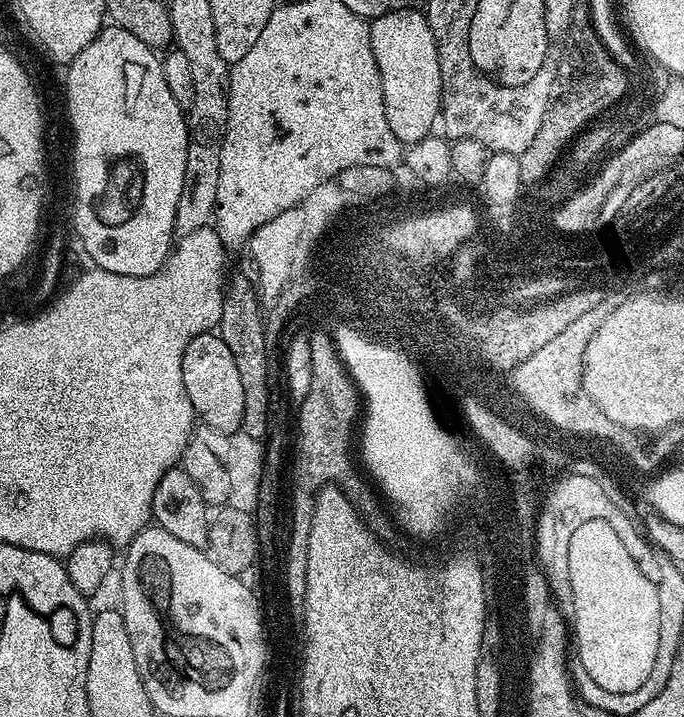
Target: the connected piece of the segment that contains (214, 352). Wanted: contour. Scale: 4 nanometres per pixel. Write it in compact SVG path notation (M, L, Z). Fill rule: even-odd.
M215 331L198 334L186 346L186 354L182 354L182 386L186 386L186 398L190 398L195 419L201 425L225 434L243 429L246 397L242 394L242 378L230 346Z

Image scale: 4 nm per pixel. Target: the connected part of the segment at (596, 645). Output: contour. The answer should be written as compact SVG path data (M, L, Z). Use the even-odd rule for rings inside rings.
M590 521L578 527L578 530L570 537L569 562L570 585L574 598L574 614L571 619L576 623L576 630L574 626L574 652L580 655L579 667L584 668L586 674L590 674L590 678L594 678L594 682L598 682L598 686L602 686L602 690L611 690L614 696L630 694L634 690L638 690L638 686L642 686L642 682L646 682L658 653L659 606L656 584L650 582L650 578L646 578L646 574L642 574L642 570L638 570L638 562L634 562L633 558L630 558L629 552L622 546L621 539L614 534L613 527L608 522Z

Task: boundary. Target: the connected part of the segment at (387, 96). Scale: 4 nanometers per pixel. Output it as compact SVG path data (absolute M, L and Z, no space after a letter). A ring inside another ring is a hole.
M390 8L376 20L369 23L370 38L371 38L371 50L374 52L375 62L378 64L379 78L382 81L382 100L383 106L386 108L386 122L390 125L390 130L393 131L394 136L399 142L404 145L417 144L422 138L431 135L431 132L435 129L434 124L438 122L440 115L441 104L441 64L438 62L437 44L434 42L433 32L430 30L428 24L427 15L423 11L410 10L408 8Z

